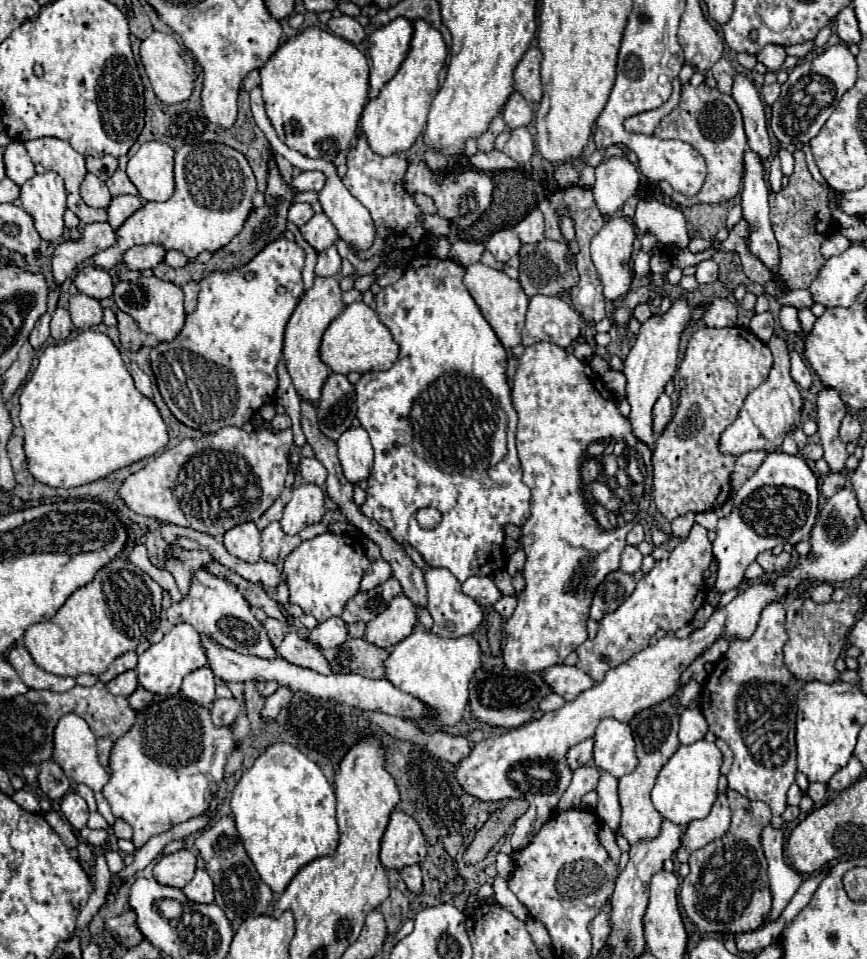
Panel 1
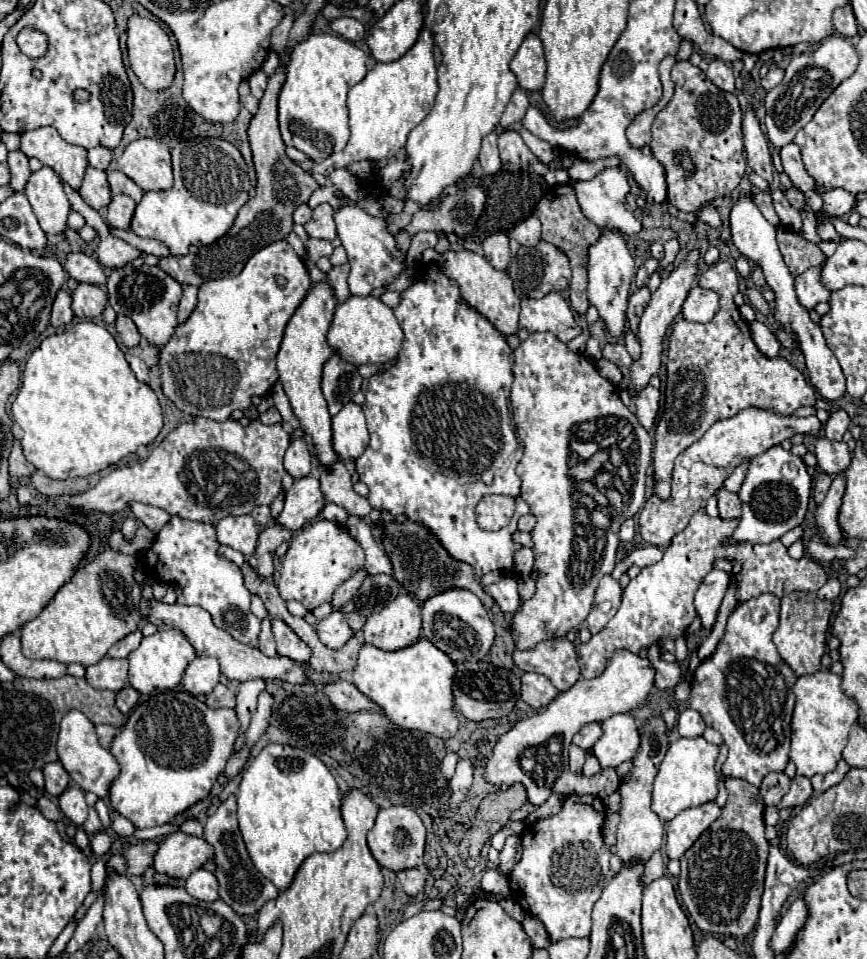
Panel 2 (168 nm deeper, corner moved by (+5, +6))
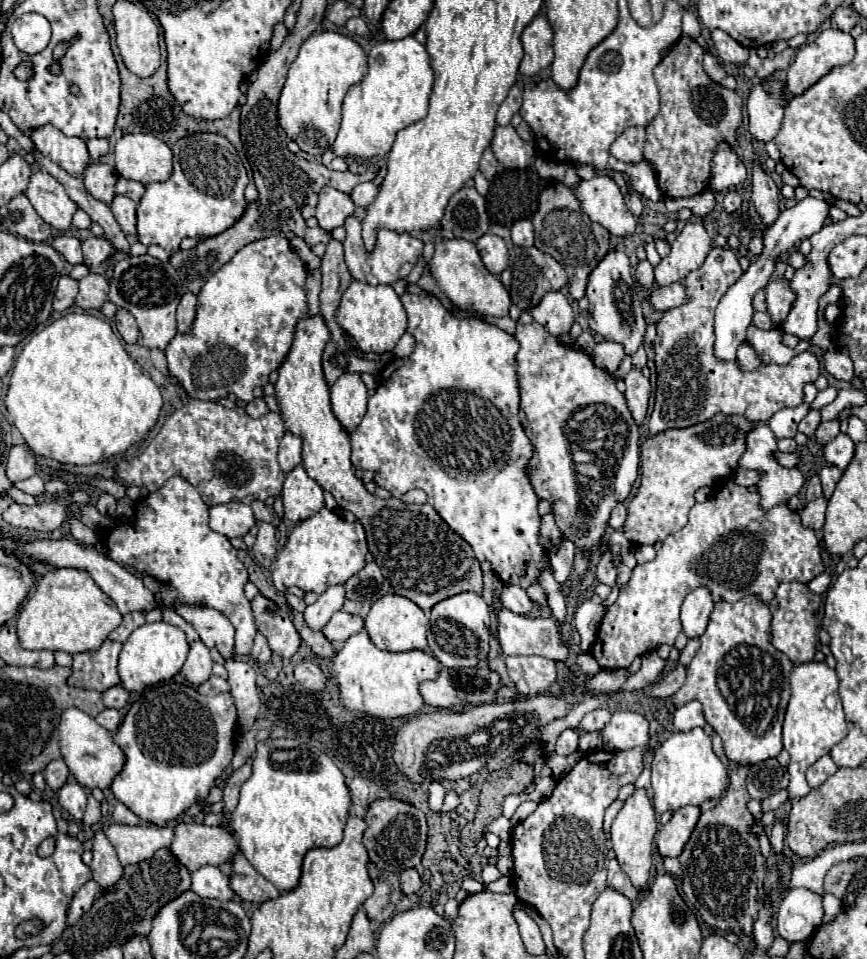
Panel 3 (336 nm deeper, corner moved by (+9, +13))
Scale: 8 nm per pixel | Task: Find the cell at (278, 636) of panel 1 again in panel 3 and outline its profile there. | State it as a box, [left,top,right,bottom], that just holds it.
[251,632,271,664]

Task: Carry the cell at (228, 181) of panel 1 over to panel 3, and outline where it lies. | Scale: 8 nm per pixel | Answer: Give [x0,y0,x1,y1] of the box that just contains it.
[137,134,247,254]

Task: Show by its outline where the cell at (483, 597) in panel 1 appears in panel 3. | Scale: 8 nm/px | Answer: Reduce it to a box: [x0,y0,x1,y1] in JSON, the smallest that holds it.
[501,586,533,614]

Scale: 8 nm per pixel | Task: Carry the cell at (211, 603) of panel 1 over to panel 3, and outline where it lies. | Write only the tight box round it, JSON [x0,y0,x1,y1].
[103,476,257,656]

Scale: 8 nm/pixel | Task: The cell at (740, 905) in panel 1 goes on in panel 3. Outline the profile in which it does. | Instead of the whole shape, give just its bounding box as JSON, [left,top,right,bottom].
[681,766,765,940]

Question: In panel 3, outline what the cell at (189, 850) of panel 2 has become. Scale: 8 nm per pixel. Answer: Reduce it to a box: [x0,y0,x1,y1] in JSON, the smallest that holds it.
[169,822,239,872]

